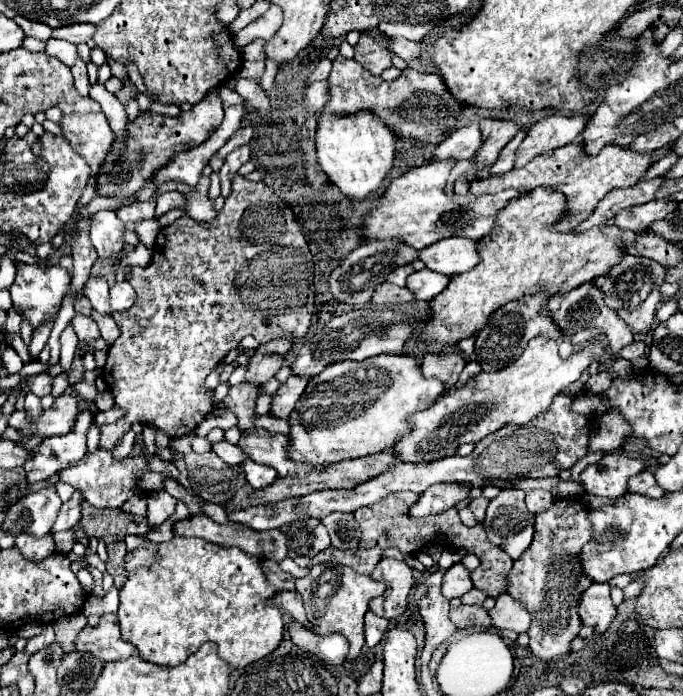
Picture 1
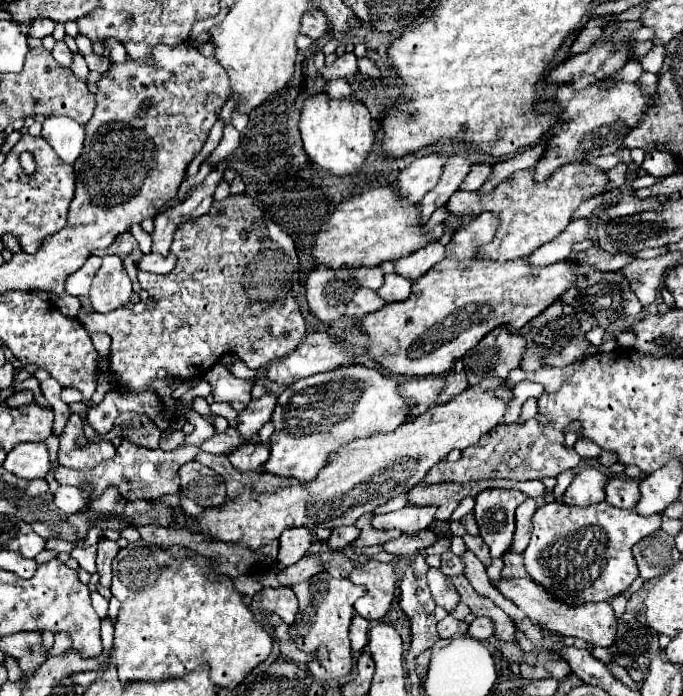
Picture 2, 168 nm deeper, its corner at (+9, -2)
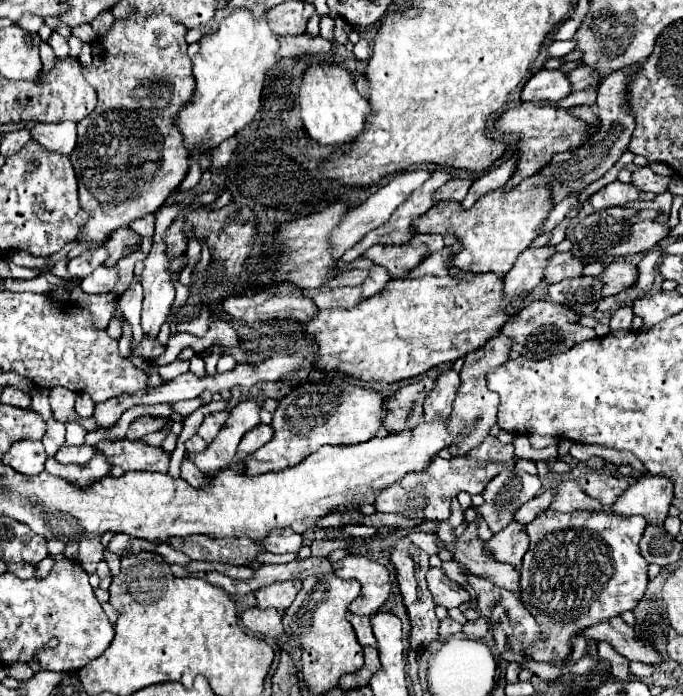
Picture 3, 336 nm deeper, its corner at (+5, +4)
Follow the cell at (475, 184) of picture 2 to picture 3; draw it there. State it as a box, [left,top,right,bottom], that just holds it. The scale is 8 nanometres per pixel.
[435,178,473,204]

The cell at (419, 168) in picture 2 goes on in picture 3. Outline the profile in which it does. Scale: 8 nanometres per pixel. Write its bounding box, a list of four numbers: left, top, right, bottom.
[331,170,431,258]

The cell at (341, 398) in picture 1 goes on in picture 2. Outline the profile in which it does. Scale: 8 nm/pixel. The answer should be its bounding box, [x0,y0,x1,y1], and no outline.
[263,366,407,480]

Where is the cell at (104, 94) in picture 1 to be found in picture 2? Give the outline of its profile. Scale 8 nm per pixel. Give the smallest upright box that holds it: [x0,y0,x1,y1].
[71,52,89,80]

